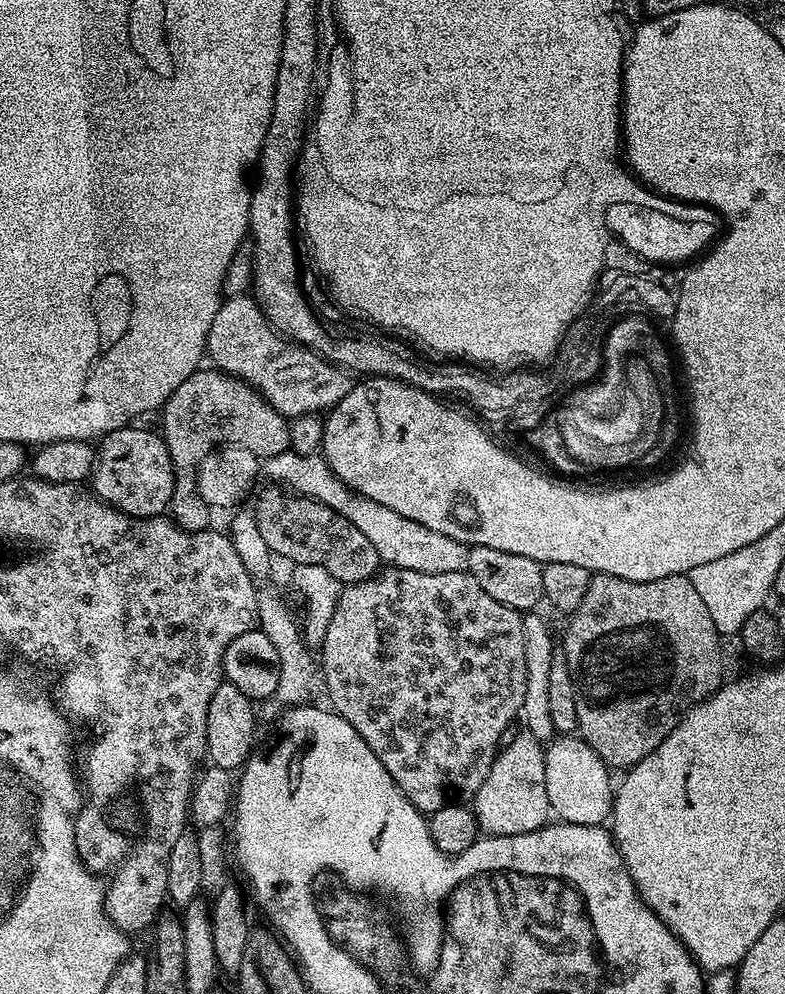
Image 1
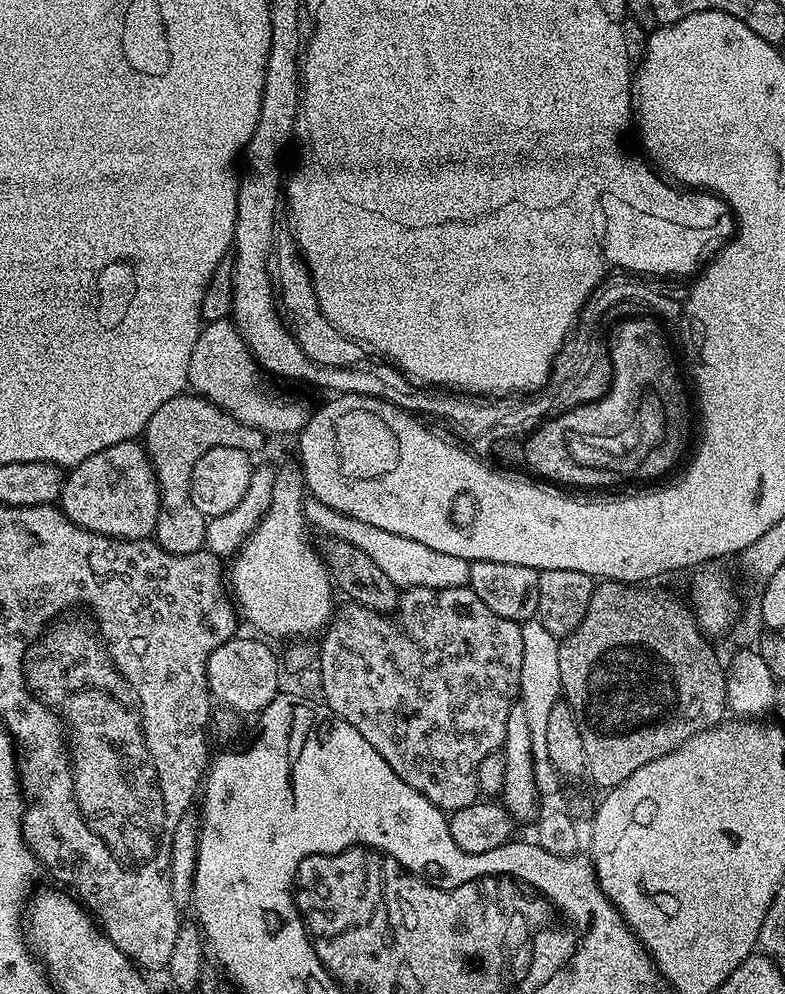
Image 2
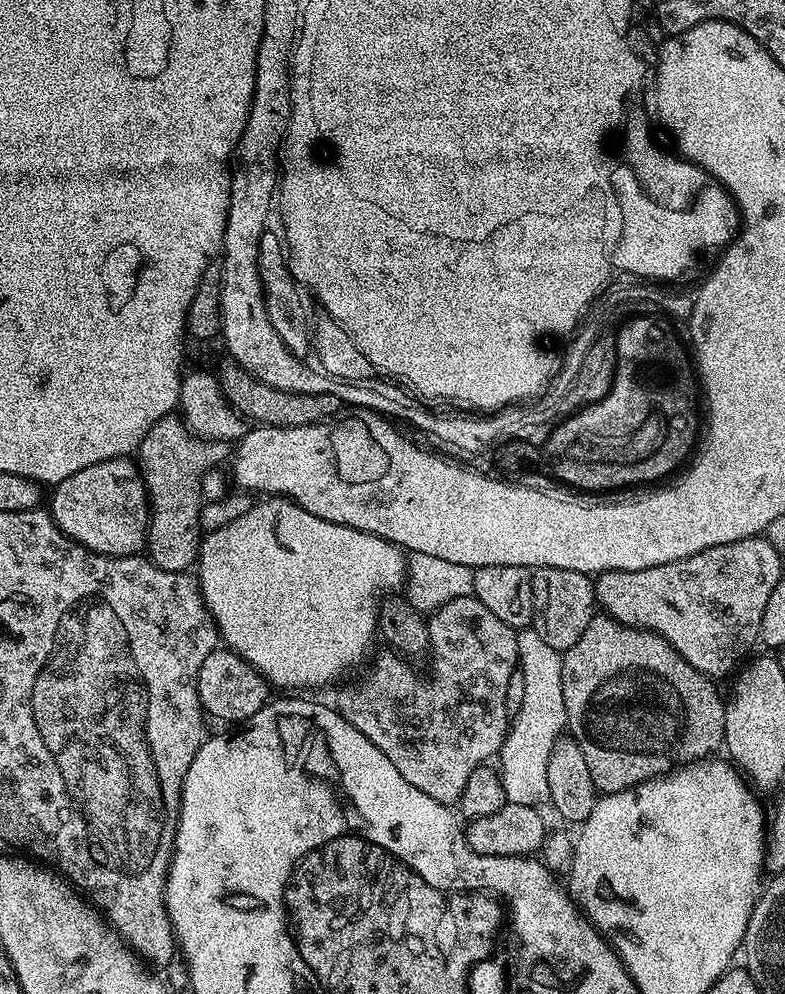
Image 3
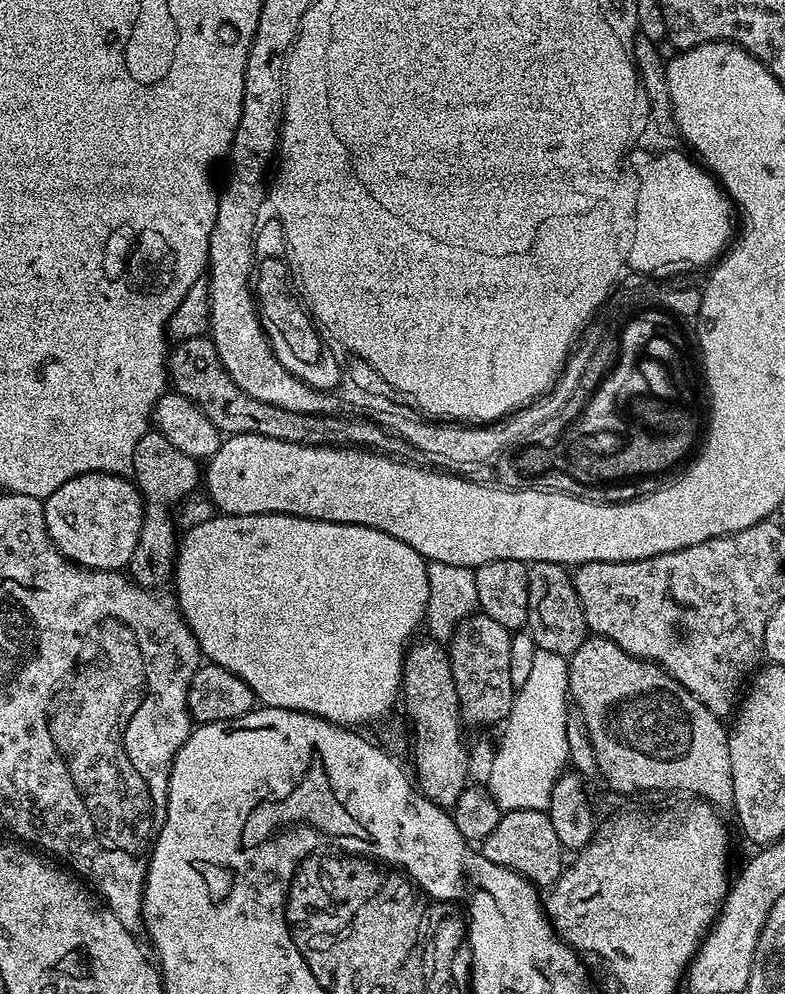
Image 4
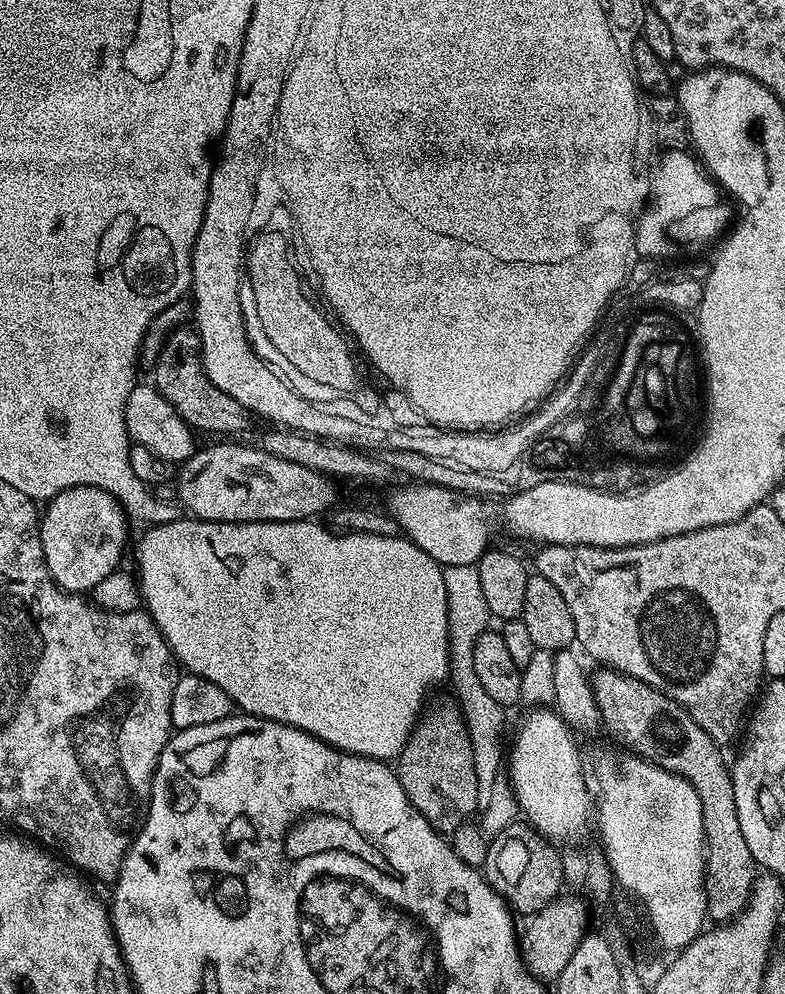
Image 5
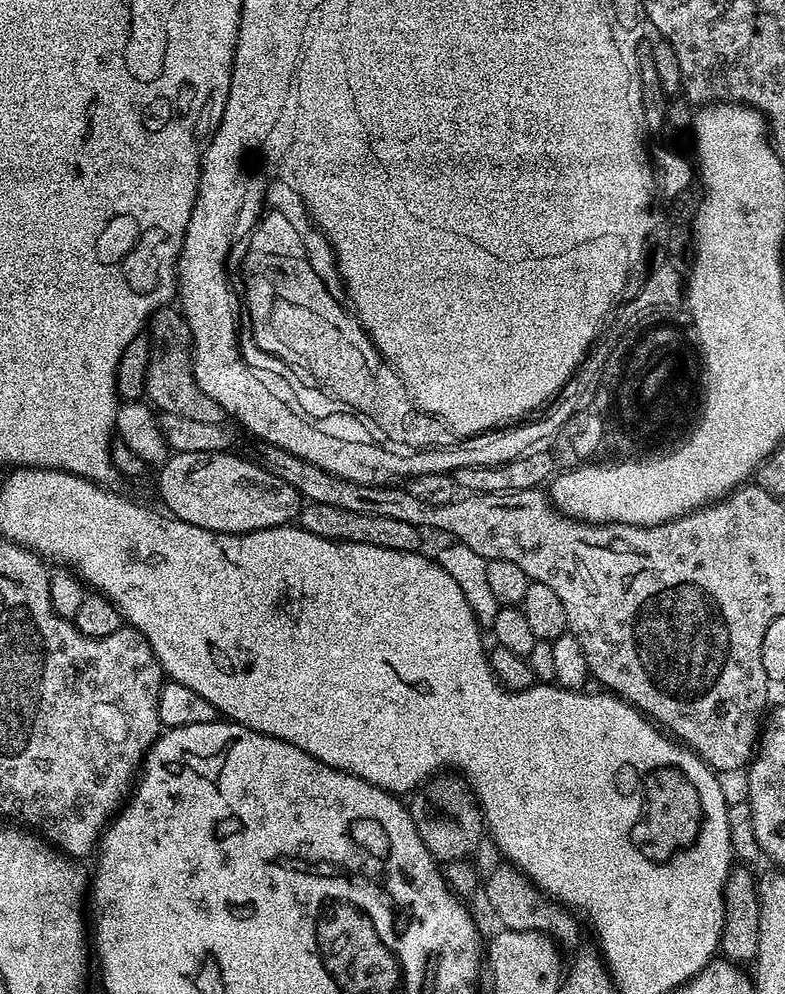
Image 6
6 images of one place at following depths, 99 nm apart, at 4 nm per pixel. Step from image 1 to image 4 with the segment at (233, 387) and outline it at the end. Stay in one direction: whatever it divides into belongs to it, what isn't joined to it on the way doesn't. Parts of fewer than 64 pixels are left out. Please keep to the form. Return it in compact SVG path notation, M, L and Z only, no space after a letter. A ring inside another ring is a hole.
M149 430L134 446L134 462L131 475L144 498L144 521L142 534L138 538L138 546L134 546L134 554L126 569L127 575L143 588L159 589L164 579L174 572L174 557L178 551L178 531L176 524L168 517L168 511L181 502L189 499L196 484L201 483L202 468L198 460L171 445L160 431Z

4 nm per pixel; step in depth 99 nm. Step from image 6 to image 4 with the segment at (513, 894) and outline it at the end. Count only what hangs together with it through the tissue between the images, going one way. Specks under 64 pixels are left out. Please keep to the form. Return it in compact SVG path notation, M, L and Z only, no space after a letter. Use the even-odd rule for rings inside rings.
M538 810L503 813L498 826L494 826L494 830L490 830L488 837L483 840L482 851L486 858L490 858L490 862L525 876L540 890L555 884L566 867L566 849L558 842L558 834L554 834L548 813Z

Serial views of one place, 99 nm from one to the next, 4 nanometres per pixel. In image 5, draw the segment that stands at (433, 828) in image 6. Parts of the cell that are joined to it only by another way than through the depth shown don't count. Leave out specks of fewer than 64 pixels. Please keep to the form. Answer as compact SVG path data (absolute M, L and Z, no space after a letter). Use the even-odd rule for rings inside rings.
M451 707L421 715L394 768L408 801L441 834L456 832L458 826L469 823L478 812L478 777L474 774L470 734L459 707Z

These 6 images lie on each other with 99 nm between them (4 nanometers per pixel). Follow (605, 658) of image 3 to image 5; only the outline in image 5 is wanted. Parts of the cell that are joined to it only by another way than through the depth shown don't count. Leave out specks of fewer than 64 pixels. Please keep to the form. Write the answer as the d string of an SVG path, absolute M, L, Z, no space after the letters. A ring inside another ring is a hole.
M603 666L595 669L597 672L591 673L591 686L593 696L597 702L597 710L600 712L599 723L612 731L612 736L620 740L619 747L640 756L643 760L652 760L655 764L661 764L666 770L686 778L698 790L698 798L702 802L704 810L704 835L706 837L706 865L704 868L704 893L708 899L708 910L706 913L709 921L717 925L735 920L743 912L748 904L748 899L752 893L753 886L758 879L758 865L746 846L746 841L742 836L741 823L738 822L738 810L735 809L734 782L730 764L724 761L721 749L715 740L694 722L694 718L680 704L666 694L654 690L652 686L646 686L638 678L630 678L621 672L615 672L612 668Z

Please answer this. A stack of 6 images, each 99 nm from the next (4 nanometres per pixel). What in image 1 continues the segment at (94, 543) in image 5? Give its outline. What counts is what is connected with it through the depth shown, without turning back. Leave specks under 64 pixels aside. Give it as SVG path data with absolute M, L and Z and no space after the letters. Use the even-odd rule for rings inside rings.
M125 426L102 437L90 477L90 488L99 500L127 516L162 516L169 511L174 494L174 466L170 450L159 431L136 427Z

